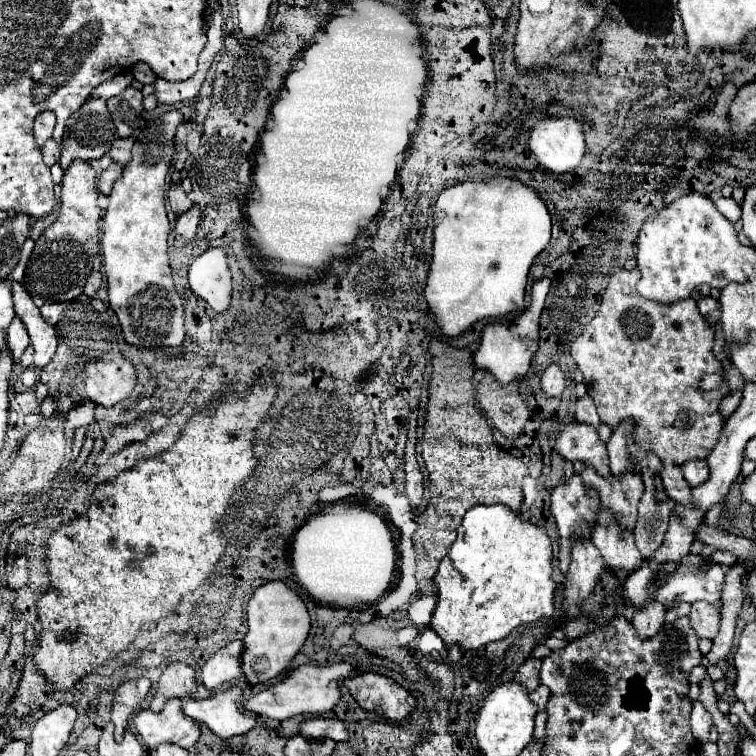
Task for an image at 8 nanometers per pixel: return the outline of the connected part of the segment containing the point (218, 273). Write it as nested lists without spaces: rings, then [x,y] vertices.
[[[208,248],[198,256],[188,272],[190,288],[196,296],[206,300],[216,312],[230,308],[232,300],[232,278],[222,248]]]

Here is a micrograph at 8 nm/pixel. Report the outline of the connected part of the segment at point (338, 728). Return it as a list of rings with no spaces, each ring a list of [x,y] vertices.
[[[310,718],[300,724],[300,734],[306,738],[330,738],[336,742],[348,740],[346,722],[338,718]]]

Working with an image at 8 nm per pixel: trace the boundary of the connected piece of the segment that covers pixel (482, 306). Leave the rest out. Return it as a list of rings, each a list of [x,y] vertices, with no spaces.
[[[508,178],[458,182],[440,192],[434,204],[434,222],[434,260],[424,296],[446,336],[458,336],[482,318],[504,316],[524,308],[528,270],[534,258],[550,244],[550,214],[536,190]]]

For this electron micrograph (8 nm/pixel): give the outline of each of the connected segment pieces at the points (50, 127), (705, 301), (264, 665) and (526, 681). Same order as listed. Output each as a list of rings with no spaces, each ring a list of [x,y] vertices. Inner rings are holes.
[[[42,112],[36,122],[34,122],[34,138],[38,142],[38,146],[44,146],[44,142],[48,138],[52,138],[54,132],[54,124],[56,124],[56,116],[52,112]]]
[[[708,296],[708,298],[702,298],[702,300],[698,300],[696,302],[698,304],[698,310],[700,310],[700,314],[702,316],[708,316],[708,312],[716,312],[718,310],[718,300],[714,300],[712,296]]]
[[[270,580],[254,590],[248,606],[248,634],[244,636],[244,654],[242,654],[242,672],[248,682],[268,682],[284,672],[290,660],[302,648],[310,632],[310,616],[304,600],[290,590],[284,582]]]
[[[532,656],[526,658],[526,662],[518,666],[514,674],[514,682],[524,686],[526,692],[534,692],[540,684],[540,666],[542,666],[542,660],[532,658]]]

